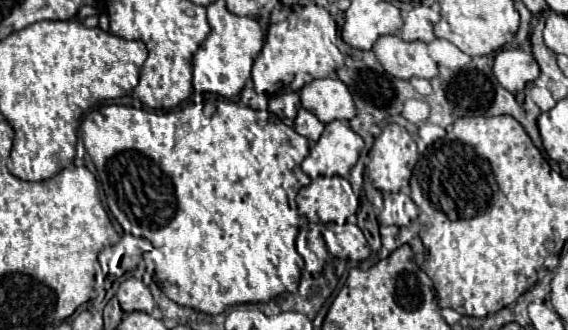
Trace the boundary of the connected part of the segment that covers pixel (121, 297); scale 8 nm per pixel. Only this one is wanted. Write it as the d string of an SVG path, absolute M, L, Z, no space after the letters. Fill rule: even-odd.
M136 278L124 280L120 284L116 296L118 296L118 302L120 302L120 306L126 314L136 312L136 310L150 314L152 308L154 308L154 298L152 298L148 286L142 280L136 280Z

